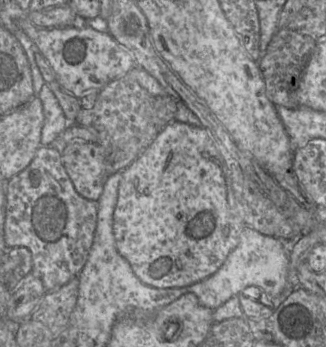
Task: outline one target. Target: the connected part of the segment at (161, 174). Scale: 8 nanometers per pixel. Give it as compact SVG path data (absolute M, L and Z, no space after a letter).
M172 121L121 173L113 213L115 244L146 285L176 288L204 280L222 266L244 227L231 172L202 126Z

